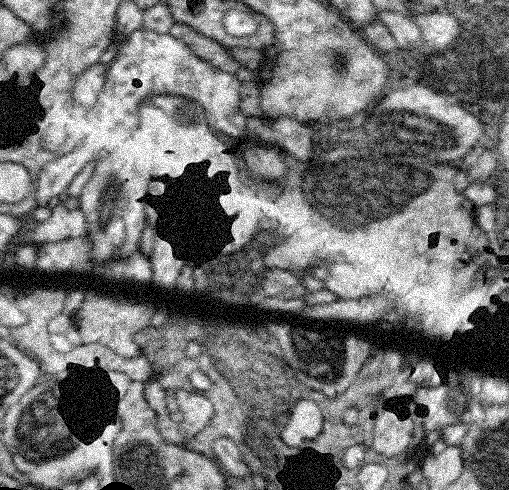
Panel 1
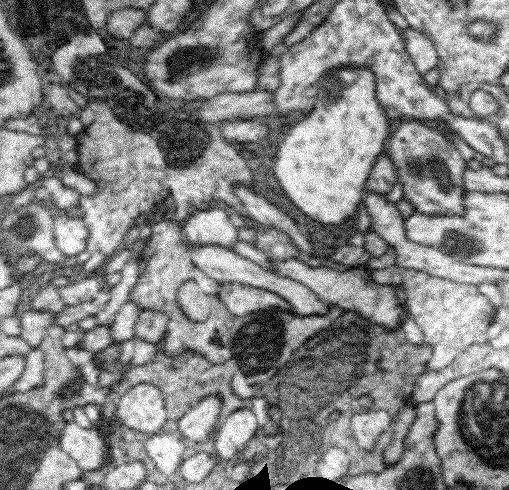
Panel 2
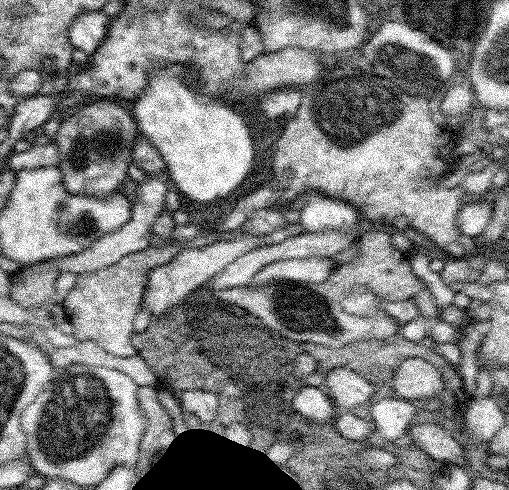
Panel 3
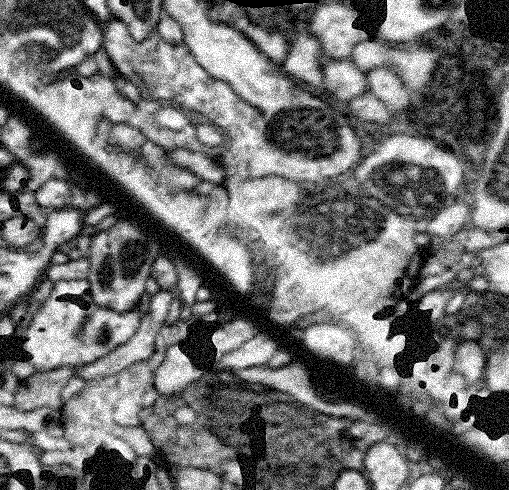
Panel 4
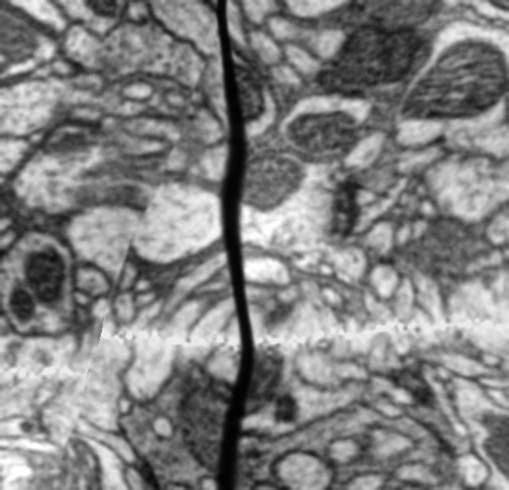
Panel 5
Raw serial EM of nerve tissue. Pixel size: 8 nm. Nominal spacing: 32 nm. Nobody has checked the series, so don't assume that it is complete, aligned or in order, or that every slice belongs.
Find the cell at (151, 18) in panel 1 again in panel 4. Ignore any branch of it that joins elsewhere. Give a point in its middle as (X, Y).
(124, 137)

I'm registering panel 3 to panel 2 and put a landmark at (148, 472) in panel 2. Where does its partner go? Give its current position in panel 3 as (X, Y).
(414, 437)

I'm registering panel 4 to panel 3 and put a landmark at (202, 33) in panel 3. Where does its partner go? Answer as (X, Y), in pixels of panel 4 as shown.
(174, 192)

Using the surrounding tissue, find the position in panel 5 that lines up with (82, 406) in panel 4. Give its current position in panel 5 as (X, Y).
(59, 412)

